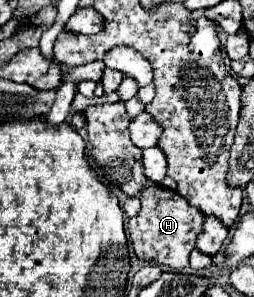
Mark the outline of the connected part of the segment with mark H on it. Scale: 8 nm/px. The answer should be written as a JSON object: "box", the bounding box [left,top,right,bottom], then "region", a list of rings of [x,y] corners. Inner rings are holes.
{"box":[129,185,203,273],"region":[[[159,185],[145,187],[139,195],[141,211],[129,219],[129,235],[137,259],[147,263],[165,265],[171,271],[179,273],[189,267],[189,255],[195,249],[197,235],[203,227],[203,213],[187,203],[177,191],[161,189]]]}

